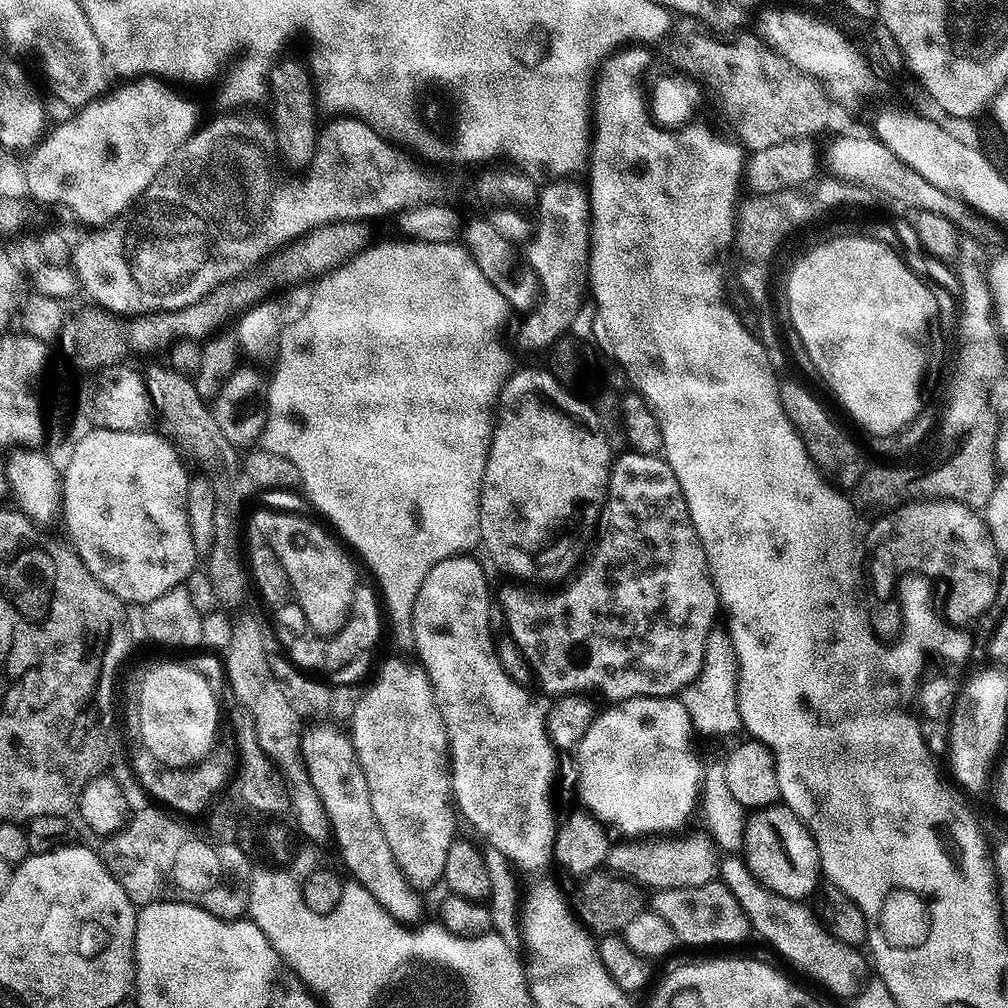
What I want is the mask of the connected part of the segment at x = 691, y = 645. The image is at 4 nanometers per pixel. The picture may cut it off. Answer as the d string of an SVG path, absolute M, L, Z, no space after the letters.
M624 450L619 453L612 461L612 469L608 475L608 490L604 497L604 503L600 509L598 517L598 529L600 533L596 536L596 556L592 556L580 569L576 572L576 577L569 582L565 588L560 588L557 592L547 592L544 588L531 588L531 583L528 582L512 582L516 584L504 584L500 588L500 604L498 600L498 612L504 615L504 624L507 635L511 636L513 642L518 646L518 650L522 650L522 654L526 658L531 675L534 677L534 684L541 688L546 695L551 698L561 698L563 696L574 696L577 694L588 694L586 692L597 692L600 696L605 696L608 702L619 702L621 700L630 700L632 698L642 698L643 696L666 696L669 698L679 697L680 693L688 684L694 682L694 678L698 678L698 674L702 670L702 660L706 654L706 638L712 633L714 625L717 623L716 612L718 616L718 601L716 599L716 588L712 584L712 578L708 575L708 559L704 553L702 542L698 538L698 534L694 530L694 522L690 518L690 510L686 506L686 498L682 494L682 486L678 486L678 478L674 478L674 470L670 470L667 460L661 458L659 455L647 456L641 452L633 452L631 450Z

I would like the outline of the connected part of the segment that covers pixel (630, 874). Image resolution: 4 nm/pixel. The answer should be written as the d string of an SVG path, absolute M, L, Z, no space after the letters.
M707 835L692 836L682 842L652 843L656 842L626 842L609 847L607 871L644 890L693 888L717 879L718 852Z

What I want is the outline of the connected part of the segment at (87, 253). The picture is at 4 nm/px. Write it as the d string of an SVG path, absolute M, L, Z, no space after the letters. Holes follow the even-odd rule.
M103 229L91 232L94 233L75 243L70 261L81 291L91 299L89 300L91 303L117 317L132 318L137 314L156 314L156 306L150 306L150 302L146 302L148 294L136 282L132 282L132 278L128 276L126 266L120 256L118 238L110 238L110 234L106 234ZM116 274L120 274L120 276L116 276ZM108 276L116 276L116 278L110 282Z

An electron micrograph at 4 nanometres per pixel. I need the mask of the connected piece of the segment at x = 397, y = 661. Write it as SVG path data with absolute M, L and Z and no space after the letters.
M396 656L381 666L372 688L363 689L356 704L350 739L370 786L374 818L390 842L394 862L416 888L439 885L446 870L446 850L458 836L458 809L452 795L447 726L430 678L419 663Z

